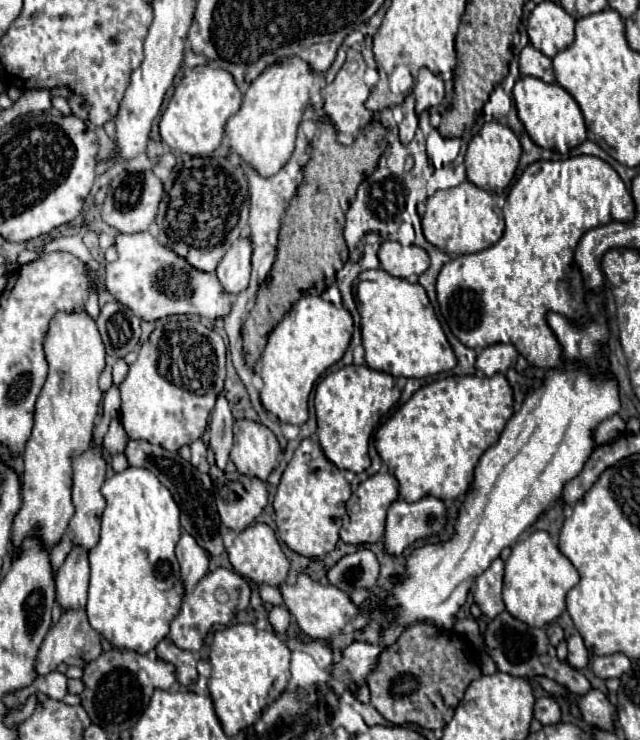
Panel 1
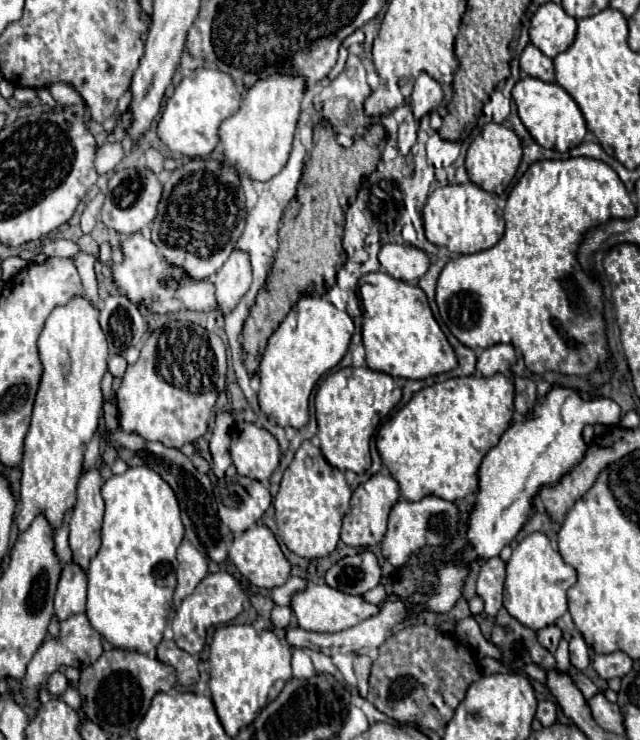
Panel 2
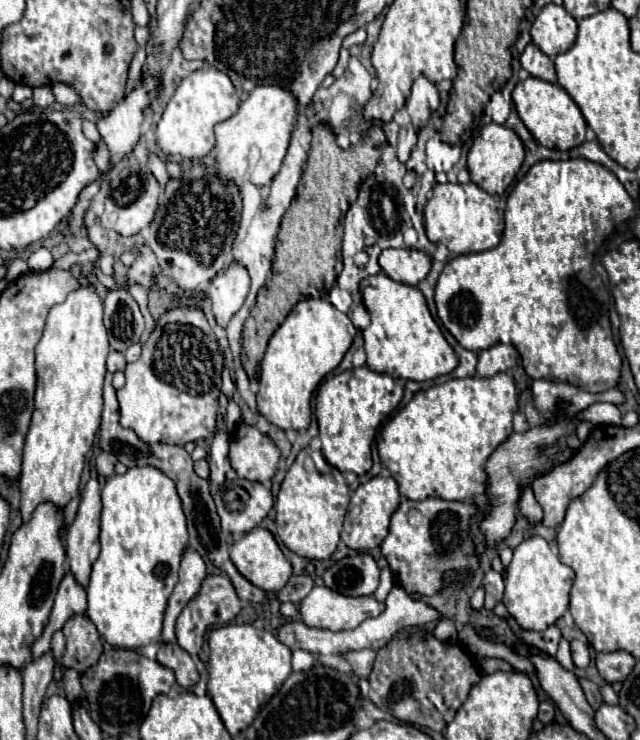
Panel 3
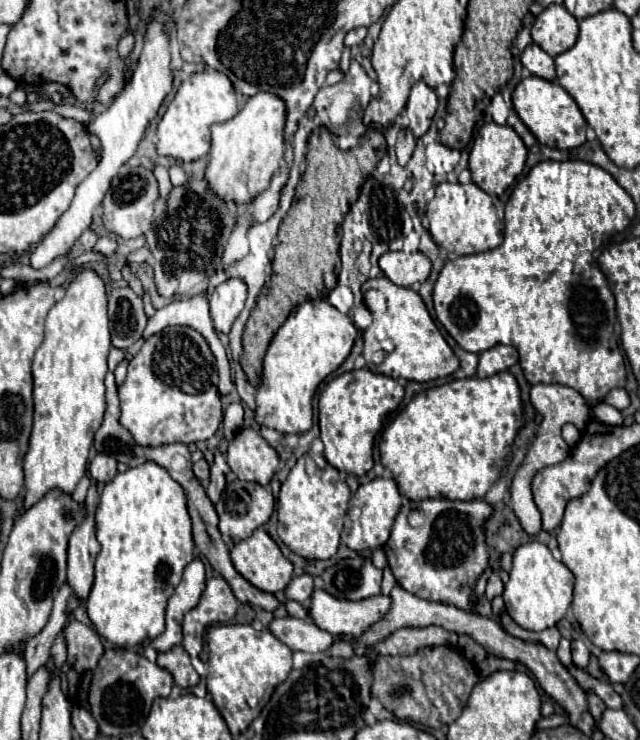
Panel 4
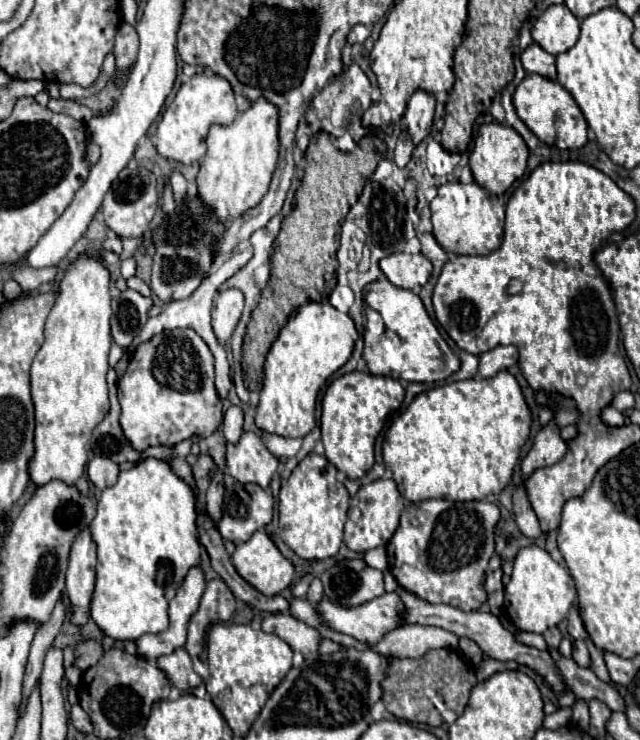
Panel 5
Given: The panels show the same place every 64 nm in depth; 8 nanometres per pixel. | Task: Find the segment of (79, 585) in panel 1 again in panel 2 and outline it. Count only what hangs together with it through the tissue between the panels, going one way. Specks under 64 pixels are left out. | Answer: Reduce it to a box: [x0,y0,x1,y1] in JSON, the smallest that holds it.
[54,564,86,622]

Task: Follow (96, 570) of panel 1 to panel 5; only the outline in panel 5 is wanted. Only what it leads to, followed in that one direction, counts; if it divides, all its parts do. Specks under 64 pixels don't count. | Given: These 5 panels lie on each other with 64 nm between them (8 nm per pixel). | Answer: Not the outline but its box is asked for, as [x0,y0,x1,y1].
[90,458,202,640]

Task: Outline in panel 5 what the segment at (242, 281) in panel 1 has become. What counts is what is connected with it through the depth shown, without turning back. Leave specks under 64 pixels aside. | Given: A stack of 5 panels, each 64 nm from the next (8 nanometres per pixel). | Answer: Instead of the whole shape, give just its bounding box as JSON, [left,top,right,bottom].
[212,290,244,346]

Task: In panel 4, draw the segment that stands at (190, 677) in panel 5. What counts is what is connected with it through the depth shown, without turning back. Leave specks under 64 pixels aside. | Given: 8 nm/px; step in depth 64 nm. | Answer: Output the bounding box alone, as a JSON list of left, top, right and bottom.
[158,646,200,688]

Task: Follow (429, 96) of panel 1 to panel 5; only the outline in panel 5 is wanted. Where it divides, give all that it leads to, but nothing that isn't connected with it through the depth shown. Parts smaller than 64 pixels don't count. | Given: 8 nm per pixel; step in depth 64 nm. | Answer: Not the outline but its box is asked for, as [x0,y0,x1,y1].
[404,90,436,146]

